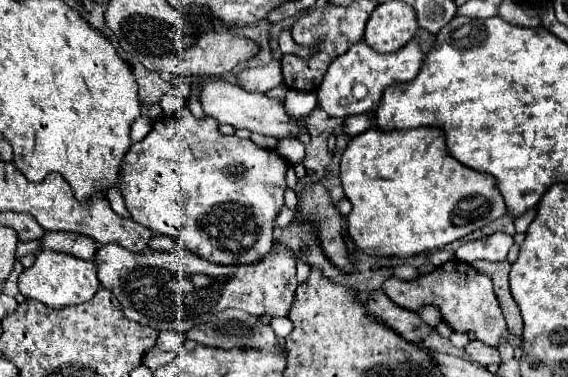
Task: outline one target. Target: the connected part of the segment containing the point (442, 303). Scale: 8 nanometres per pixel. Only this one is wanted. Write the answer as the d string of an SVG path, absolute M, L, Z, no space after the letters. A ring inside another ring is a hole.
M451 260L447 264L441 264L435 268L435 272L417 276L413 280L399 280L389 278L381 288L397 306L409 308L417 312L425 304L433 304L441 310L443 320L449 322L449 326L457 332L473 332L477 340L485 342L487 346L499 348L503 342L507 342L513 348L523 346L521 336L513 336L505 324L503 312L497 304L497 298L493 294L493 284L489 276L483 276L479 270L475 270L469 264L463 264L459 260Z

